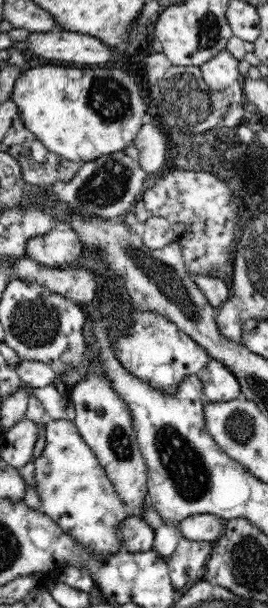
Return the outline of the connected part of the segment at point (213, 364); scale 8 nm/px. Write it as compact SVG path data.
M210 359L198 374L203 386L203 398L207 403L223 402L241 397L241 389L235 376L221 361Z

